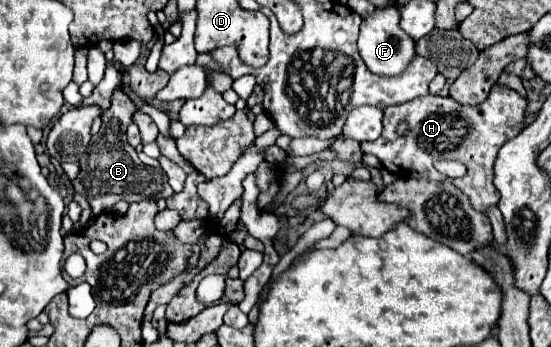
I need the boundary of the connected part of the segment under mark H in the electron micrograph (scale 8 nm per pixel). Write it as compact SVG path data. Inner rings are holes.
M494 85L488 99L476 107L458 105L452 97L442 95L424 95L404 105L384 109L384 131L372 143L362 143L364 153L372 153L380 163L402 179L428 179L444 181L446 177L434 169L434 163L440 159L456 159L468 167L468 175L462 179L452 179L468 197L474 209L486 211L492 205L498 205L500 193L494 187L494 161L500 147L516 137L524 129L524 111L526 99L510 87ZM400 121L410 125L406 137L396 135Z

